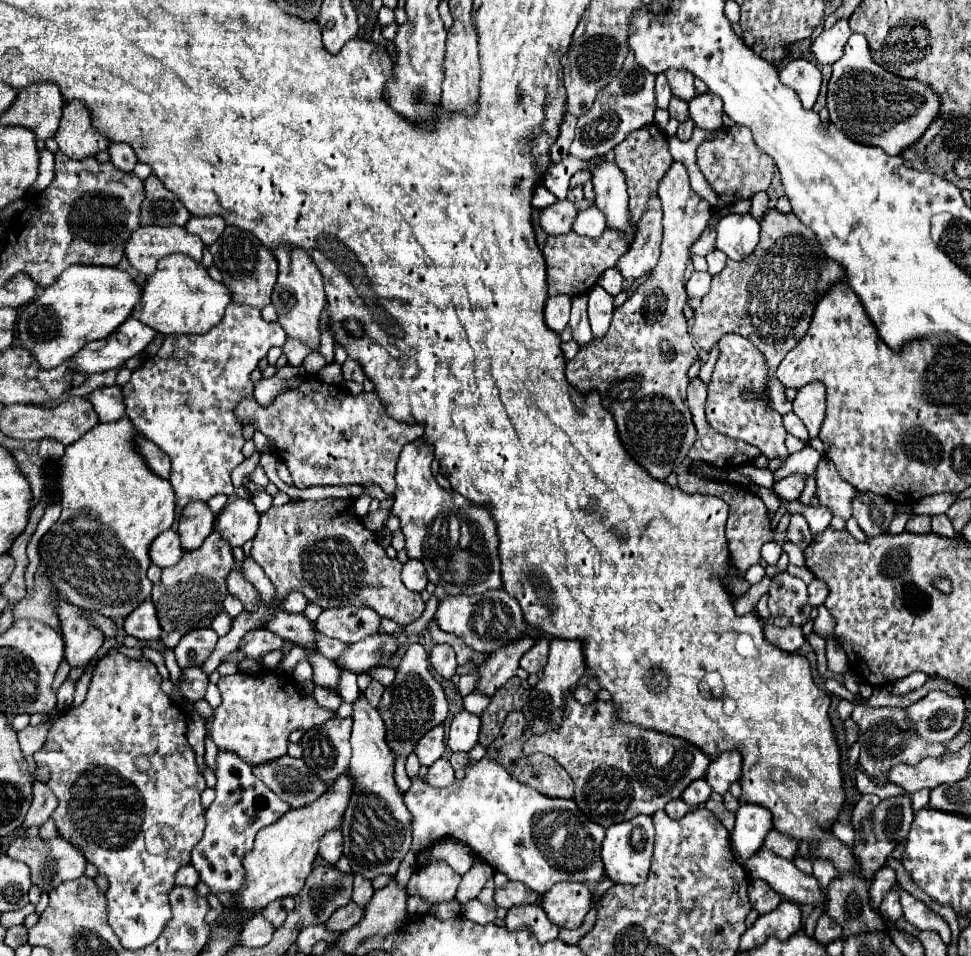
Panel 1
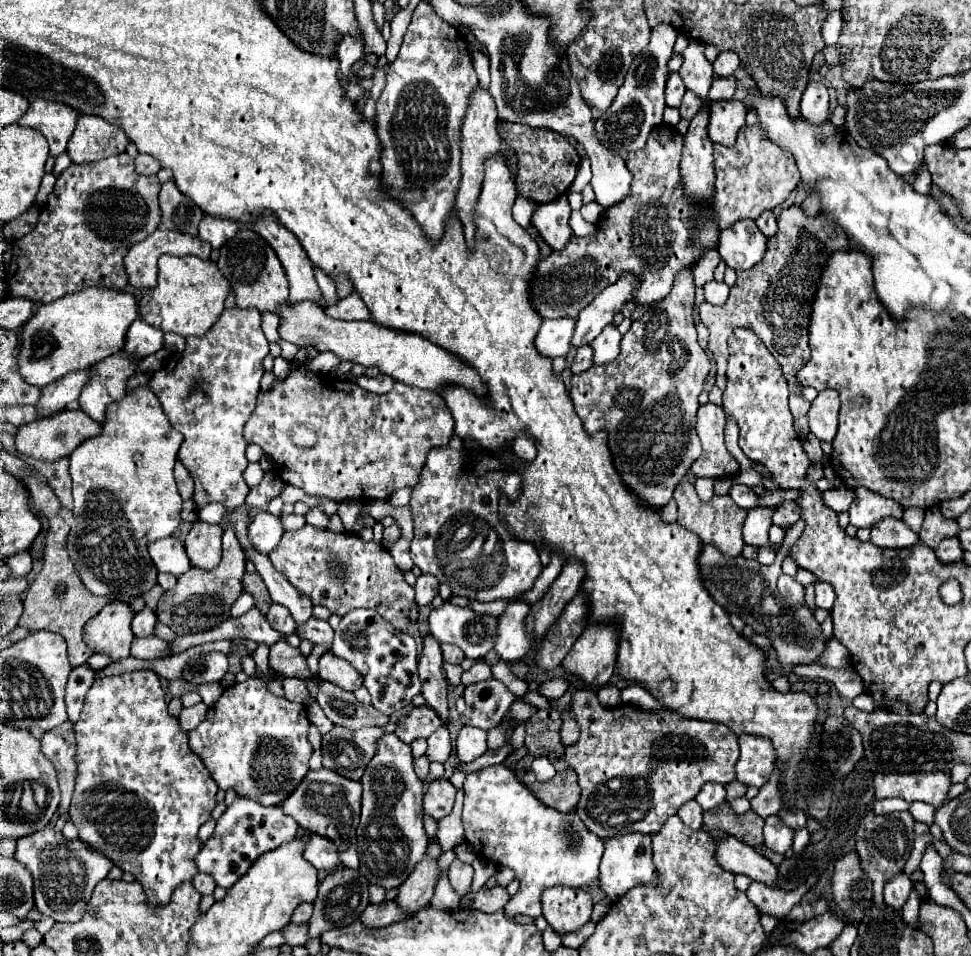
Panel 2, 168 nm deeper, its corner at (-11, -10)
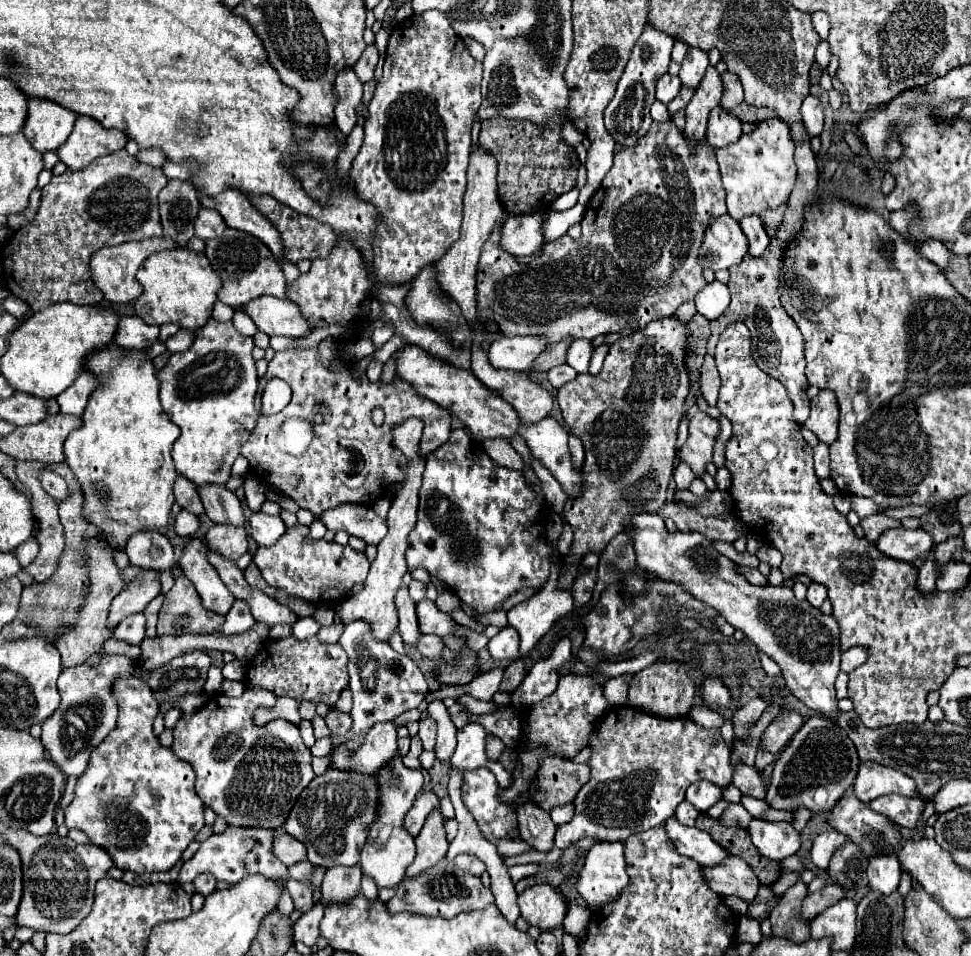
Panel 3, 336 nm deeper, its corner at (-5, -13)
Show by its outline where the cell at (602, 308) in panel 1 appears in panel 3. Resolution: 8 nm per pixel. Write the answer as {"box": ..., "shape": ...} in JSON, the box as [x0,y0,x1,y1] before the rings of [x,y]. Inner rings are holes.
{"box":[568,339,594,373],"shape":[[[576,339],[568,349],[568,365],[576,369],[576,373],[588,373],[590,359],[594,355],[592,339]]]}

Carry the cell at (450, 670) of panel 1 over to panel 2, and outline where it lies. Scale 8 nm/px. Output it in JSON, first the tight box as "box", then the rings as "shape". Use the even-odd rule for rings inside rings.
{"box":[442,644,464,664],"shape":[[[442,644],[442,654],[444,654],[444,660],[452,664],[460,664],[464,660],[464,652],[456,644]]]}

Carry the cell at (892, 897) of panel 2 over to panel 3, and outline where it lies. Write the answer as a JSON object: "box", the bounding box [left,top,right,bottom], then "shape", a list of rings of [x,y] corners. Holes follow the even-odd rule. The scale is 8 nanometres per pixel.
{"box":[866,855,902,895],"shape":[[[878,855],[878,857],[870,857],[870,867],[866,873],[872,891],[890,895],[898,889],[902,869],[896,855]]]}

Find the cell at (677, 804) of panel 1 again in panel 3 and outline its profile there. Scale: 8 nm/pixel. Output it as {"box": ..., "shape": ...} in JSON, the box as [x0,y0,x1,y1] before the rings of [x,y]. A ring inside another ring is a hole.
{"box":[674,801,698,827],"shape":[[[682,801],[674,813],[674,817],[678,819],[680,825],[686,825],[686,827],[692,827],[694,825],[694,819],[698,817],[698,811],[688,803],[688,801]]]}

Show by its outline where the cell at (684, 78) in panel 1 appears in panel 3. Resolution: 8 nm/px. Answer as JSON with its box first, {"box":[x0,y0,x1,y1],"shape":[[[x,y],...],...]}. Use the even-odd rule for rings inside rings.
{"box":[678,47,710,89],"shape":[[[690,47],[688,53],[686,53],[686,59],[684,59],[682,65],[680,65],[678,77],[680,77],[682,85],[686,85],[686,87],[690,87],[690,89],[696,89],[698,83],[702,81],[702,77],[704,77],[704,73],[706,73],[708,67],[710,67],[710,63],[708,63],[706,51],[702,51],[702,49],[692,49],[692,47]]]}

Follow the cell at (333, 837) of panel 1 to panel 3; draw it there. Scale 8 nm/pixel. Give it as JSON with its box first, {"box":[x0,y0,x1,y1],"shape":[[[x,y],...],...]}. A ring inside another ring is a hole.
{"box":[274,833,306,865],"shape":[[[280,833],[276,837],[276,843],[274,843],[274,853],[280,857],[280,861],[284,865],[294,865],[298,861],[306,861],[306,847],[300,843],[300,841],[294,841],[294,837],[290,837],[288,833]]]}

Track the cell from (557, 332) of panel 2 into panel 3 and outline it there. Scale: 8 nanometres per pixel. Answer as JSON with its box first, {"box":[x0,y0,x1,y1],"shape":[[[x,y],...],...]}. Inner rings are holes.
{"box":[488,337,546,369],"shape":[[[500,337],[492,341],[488,359],[496,369],[532,369],[534,361],[540,353],[546,351],[544,337]]]}

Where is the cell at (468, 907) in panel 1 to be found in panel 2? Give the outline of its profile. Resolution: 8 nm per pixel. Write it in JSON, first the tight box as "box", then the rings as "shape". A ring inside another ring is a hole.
{"box":[462,764,604,918],"shape":[[[504,764],[468,774],[464,782],[462,824],[468,844],[474,846],[482,858],[512,868],[520,880],[520,890],[504,908],[508,916],[526,914],[538,918],[540,894],[548,886],[560,884],[582,888],[598,880],[598,864],[604,842],[584,830],[578,814],[560,814],[544,806]]]}

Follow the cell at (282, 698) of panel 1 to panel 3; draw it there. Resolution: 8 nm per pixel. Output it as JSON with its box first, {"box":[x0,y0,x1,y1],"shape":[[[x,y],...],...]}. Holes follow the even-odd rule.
{"box":[174,687,314,829],"shape":[[[248,687],[242,697],[234,699],[224,693],[212,695],[200,711],[194,715],[182,715],[182,719],[174,727],[174,753],[188,761],[196,771],[196,793],[204,801],[204,805],[212,807],[214,813],[222,815],[228,825],[234,827],[266,827],[266,829],[282,829],[292,805],[296,803],[302,789],[312,781],[314,773],[310,767],[312,753],[302,743],[300,731],[294,723],[284,719],[272,719],[266,725],[254,723],[256,709],[272,709],[276,703],[276,695],[268,689]]]}

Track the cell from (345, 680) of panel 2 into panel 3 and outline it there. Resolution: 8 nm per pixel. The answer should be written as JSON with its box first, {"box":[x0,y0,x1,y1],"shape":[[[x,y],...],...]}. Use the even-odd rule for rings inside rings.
{"box":[244,635,348,707],"shape":[[[292,635],[278,641],[266,641],[258,655],[250,661],[244,683],[250,687],[266,687],[276,695],[288,695],[296,701],[322,701],[332,707],[340,697],[342,689],[348,687],[346,661],[346,653],[340,645],[318,643],[316,637],[298,641]]]}

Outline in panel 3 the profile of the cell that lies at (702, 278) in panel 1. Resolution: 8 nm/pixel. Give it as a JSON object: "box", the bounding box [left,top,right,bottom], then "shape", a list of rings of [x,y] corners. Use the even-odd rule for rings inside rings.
{"box":[696,281,730,319],"shape":[[[712,281],[708,283],[698,295],[696,295],[696,309],[702,313],[706,319],[716,319],[718,315],[724,313],[724,309],[730,303],[730,293],[724,283]]]}

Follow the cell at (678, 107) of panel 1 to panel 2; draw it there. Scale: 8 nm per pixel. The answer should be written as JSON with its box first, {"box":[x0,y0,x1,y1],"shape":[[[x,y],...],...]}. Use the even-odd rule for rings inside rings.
{"box":[680,90,702,120],"shape":[[[686,90],[686,94],[684,94],[684,100],[682,100],[682,104],[680,104],[680,116],[682,118],[686,118],[686,120],[692,120],[694,118],[694,114],[700,110],[700,106],[702,106],[702,100],[700,98],[696,98],[696,94],[692,94],[690,90]]]}

